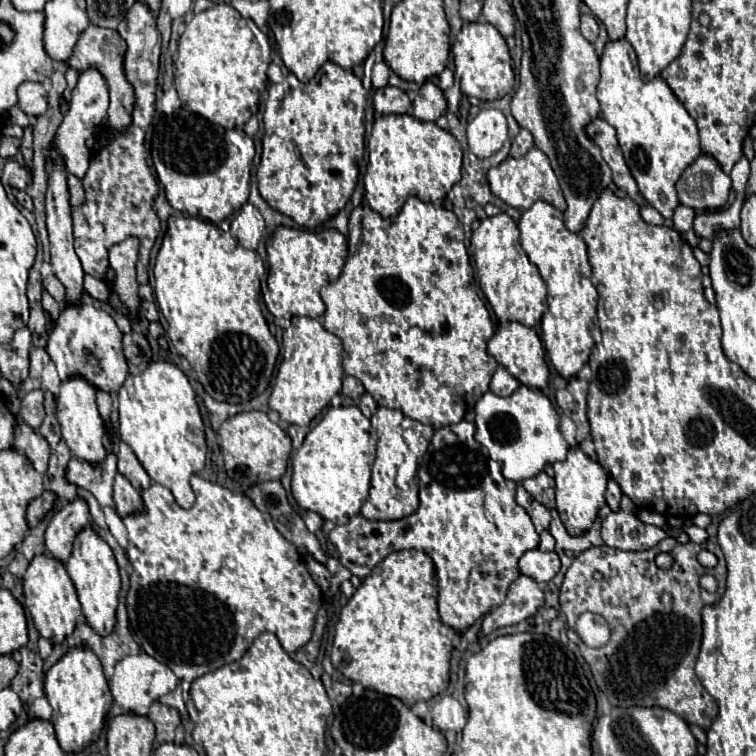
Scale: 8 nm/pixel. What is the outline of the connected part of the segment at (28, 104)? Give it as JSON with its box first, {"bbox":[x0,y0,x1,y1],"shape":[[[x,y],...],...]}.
{"bbox":[18,81,48,117],"shape":[[[26,81],[18,87],[18,105],[22,107],[22,111],[26,115],[38,117],[46,113],[48,107],[48,93],[44,89],[42,83],[34,83],[34,81]]]}

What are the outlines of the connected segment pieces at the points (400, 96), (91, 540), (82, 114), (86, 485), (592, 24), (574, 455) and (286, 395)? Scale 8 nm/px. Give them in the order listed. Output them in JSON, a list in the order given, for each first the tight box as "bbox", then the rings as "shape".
[{"bbox":[374,85,412,115],"shape":[[[386,85],[386,87],[374,91],[374,109],[382,115],[388,115],[388,113],[404,115],[410,111],[410,107],[412,107],[412,103],[402,89]]]},{"bbox":[66,525,120,635],"shape":[[[86,525],[76,535],[72,555],[66,561],[66,569],[68,569],[68,575],[70,575],[72,583],[78,589],[78,597],[80,597],[82,611],[84,611],[84,617],[86,617],[88,625],[96,633],[108,635],[114,629],[114,623],[116,623],[120,573],[118,573],[118,565],[116,565],[116,559],[114,559],[114,553],[112,553],[110,545],[104,539],[98,537],[98,533],[92,529],[92,525]]]},{"bbox":[56,67,110,179],"shape":[[[88,67],[78,77],[78,85],[72,91],[72,99],[70,99],[70,111],[64,115],[64,121],[62,121],[62,125],[58,127],[58,133],[56,133],[56,145],[62,151],[66,167],[70,169],[72,175],[79,179],[83,179],[86,175],[88,163],[90,163],[90,153],[86,149],[86,139],[102,131],[106,111],[108,111],[108,103],[110,101],[108,101],[106,77],[96,67]]]},{"bbox":[68,451,116,507],"shape":[[[110,451],[104,461],[88,463],[80,459],[70,459],[68,463],[68,481],[90,491],[100,505],[114,507],[112,497],[112,473],[116,465],[116,453]]]},{"bbox":[580,15,598,43],"shape":[[[582,15],[580,33],[582,33],[590,43],[594,43],[594,41],[598,39],[598,23],[596,23],[596,19],[590,17],[590,15]]]},{"bbox":[554,447,608,535],"shape":[[[570,447],[568,459],[554,463],[554,481],[556,481],[556,509],[560,513],[562,523],[568,527],[572,535],[586,531],[596,519],[598,509],[606,503],[604,501],[604,491],[608,483],[606,471],[596,459],[580,451],[580,447]]]},{"bbox":[268,317,344,425],"shape":[[[292,317],[290,327],[283,332],[282,337],[282,361],[278,367],[276,383],[272,387],[272,395],[268,399],[268,405],[272,411],[280,415],[282,421],[288,425],[308,425],[320,411],[330,403],[334,395],[340,393],[342,389],[342,379],[344,379],[344,369],[342,369],[342,341],[328,333],[320,321],[310,319],[310,317]]]}]

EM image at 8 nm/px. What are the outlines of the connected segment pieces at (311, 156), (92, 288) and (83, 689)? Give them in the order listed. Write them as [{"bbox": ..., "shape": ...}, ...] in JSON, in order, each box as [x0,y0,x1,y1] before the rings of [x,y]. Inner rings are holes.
[{"bbox":[256,61,368,229],"shape":[[[330,61],[324,63],[308,83],[300,83],[290,73],[282,83],[272,83],[268,87],[262,120],[262,159],[256,177],[260,195],[272,209],[288,215],[304,229],[318,229],[324,221],[344,209],[358,181],[358,159],[364,155],[364,108],[367,97],[368,91],[352,71],[346,71]]]},{"bbox":[84,275,110,301],"shape":[[[90,275],[84,277],[84,289],[86,289],[86,293],[92,299],[98,299],[98,301],[106,301],[108,299],[108,291],[110,291],[110,287],[108,287],[106,281],[90,277]]]},{"bbox":[44,647,112,753],"shape":[[[70,647],[44,677],[44,693],[52,707],[52,725],[56,729],[56,739],[60,747],[68,753],[82,751],[86,745],[98,739],[104,717],[112,705],[112,693],[102,671],[102,663],[94,651],[86,647]],[[102,719],[102,727],[100,727]]]}]

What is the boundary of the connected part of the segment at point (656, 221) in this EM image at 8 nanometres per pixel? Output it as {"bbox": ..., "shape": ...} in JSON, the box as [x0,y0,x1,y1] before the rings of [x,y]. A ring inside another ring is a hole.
{"bbox":[642,205,664,225],"shape":[[[650,205],[642,207],[642,219],[650,225],[662,225],[664,223],[664,217],[658,211],[654,211],[654,207],[650,207]]]}

